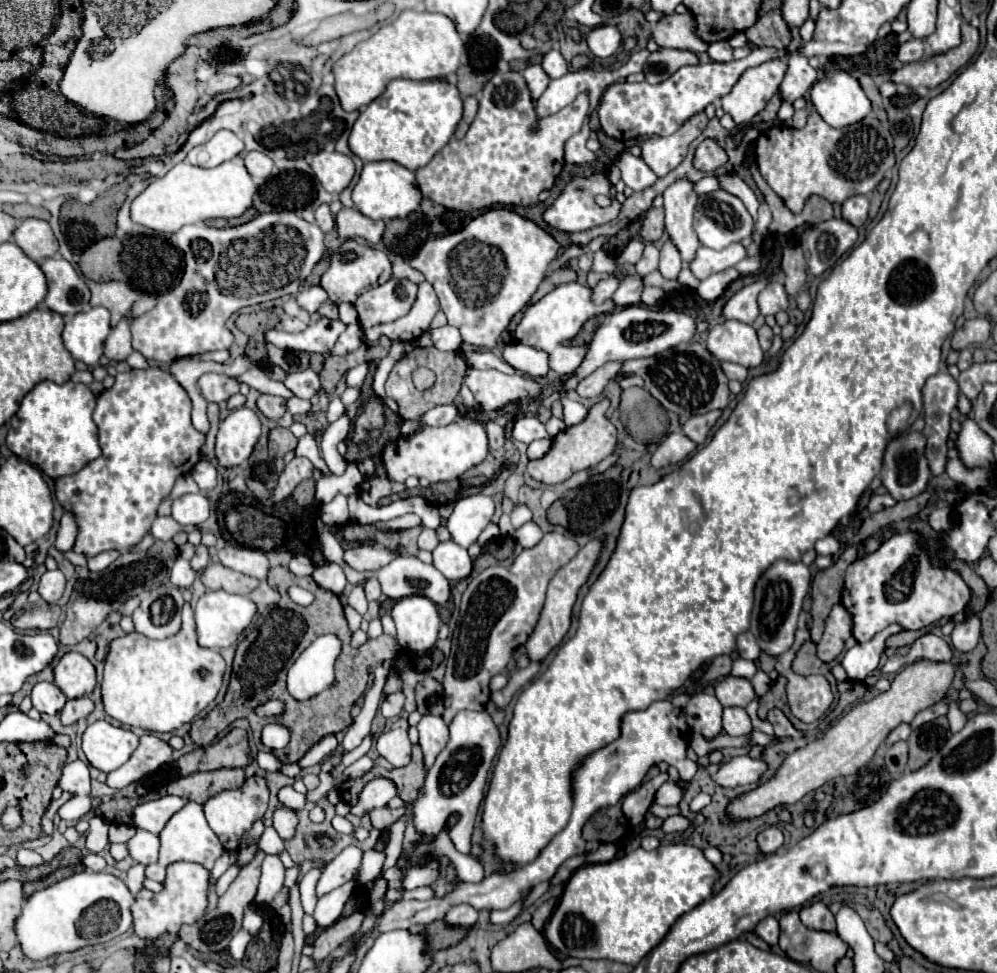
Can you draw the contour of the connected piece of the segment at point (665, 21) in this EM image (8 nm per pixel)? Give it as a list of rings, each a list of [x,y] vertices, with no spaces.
[[[668,14],[662,16],[660,22],[656,22],[652,30],[652,38],[662,48],[678,48],[678,50],[690,50],[690,52],[706,52],[708,44],[704,44],[696,36],[696,22],[692,20],[692,14]]]

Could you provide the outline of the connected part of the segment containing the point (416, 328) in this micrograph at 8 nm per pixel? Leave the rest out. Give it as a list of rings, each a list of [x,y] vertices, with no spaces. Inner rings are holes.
[[[422,282],[422,284],[418,284],[416,302],[406,316],[398,318],[396,322],[390,322],[390,324],[376,324],[376,326],[368,328],[364,334],[368,340],[378,340],[380,336],[386,336],[390,340],[412,342],[430,328],[430,322],[432,322],[434,314],[438,312],[438,308],[440,308],[440,304],[436,300],[432,284]]]

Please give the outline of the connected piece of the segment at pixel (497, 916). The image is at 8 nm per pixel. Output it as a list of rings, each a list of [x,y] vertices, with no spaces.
[[[520,900],[520,902],[516,902],[512,908],[508,908],[508,910],[492,910],[490,912],[490,922],[492,924],[510,924],[518,914],[520,914],[520,910],[522,910],[522,902],[524,900]]]

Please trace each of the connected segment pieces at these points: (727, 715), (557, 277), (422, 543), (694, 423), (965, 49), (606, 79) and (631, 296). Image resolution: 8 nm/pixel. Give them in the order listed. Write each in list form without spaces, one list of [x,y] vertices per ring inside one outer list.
[[[724,708],[722,728],[728,736],[742,736],[752,732],[752,724],[744,708]]]
[[[560,268],[560,270],[556,270],[556,272],[552,272],[552,274],[548,274],[544,280],[542,280],[542,284],[538,286],[538,290],[534,292],[534,296],[530,298],[530,302],[534,304],[534,302],[538,302],[542,296],[546,296],[550,290],[554,290],[556,286],[560,286],[560,284],[564,284],[564,282],[574,282],[576,280],[576,272],[574,270],[570,270],[570,268]]]
[[[422,528],[420,532],[420,538],[418,538],[418,548],[420,550],[434,550],[436,544],[438,544],[438,534],[436,530],[430,530],[430,528]]]
[[[712,410],[712,412],[708,412],[708,414],[692,416],[688,422],[684,422],[682,432],[684,432],[690,440],[694,440],[696,444],[704,444],[708,432],[712,430],[712,426],[714,426],[716,420],[720,418],[720,414],[722,414],[722,410]]]
[[[964,22],[960,46],[944,54],[934,54],[926,60],[904,64],[902,68],[890,74],[890,80],[894,84],[904,84],[910,88],[918,88],[918,86],[936,88],[938,84],[946,82],[958,68],[962,68],[974,56],[974,52],[978,50],[978,42],[980,42],[978,28]]]
[[[644,48],[644,50],[632,52],[632,54],[630,54],[630,58],[628,58],[622,66],[618,66],[618,68],[614,68],[614,70],[596,70],[594,68],[587,67],[578,71],[568,72],[568,74],[564,74],[562,78],[550,80],[550,84],[548,84],[546,92],[544,92],[544,94],[536,100],[536,122],[534,122],[534,128],[538,126],[540,118],[550,116],[550,114],[556,114],[562,106],[568,106],[568,104],[570,104],[570,102],[572,102],[572,100],[574,100],[580,92],[584,92],[584,90],[588,90],[588,92],[590,92],[590,108],[594,110],[594,108],[598,106],[598,102],[600,102],[600,98],[602,98],[604,90],[606,90],[610,84],[618,82],[620,78],[626,78],[626,76],[630,76],[630,74],[634,74],[634,72],[640,72],[648,56],[650,56],[650,52]]]
[[[628,268],[624,272],[626,272],[626,278],[622,280],[622,284],[618,286],[618,290],[612,296],[612,302],[618,308],[640,304],[640,294],[642,294],[642,288],[644,288],[642,286],[642,278],[636,276],[636,272],[632,268]]]

